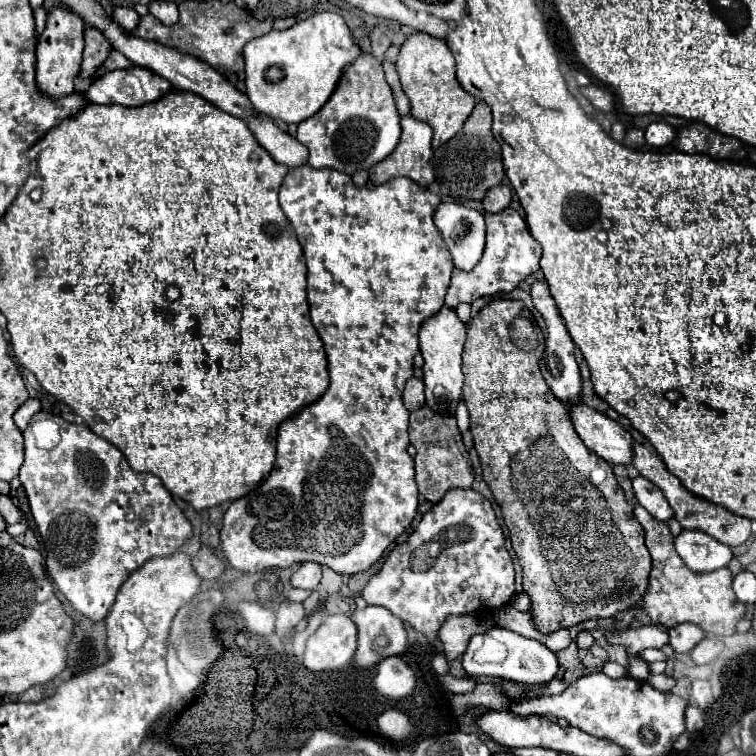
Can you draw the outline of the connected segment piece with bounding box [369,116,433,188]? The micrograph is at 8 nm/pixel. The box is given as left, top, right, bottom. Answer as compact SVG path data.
M403 116L401 118L401 126L403 126L401 142L397 144L397 148L393 150L391 156L387 156L385 160L381 160L381 164L375 164L369 170L369 178L371 178L373 184L385 184L391 178L405 176L405 178L415 180L419 186L427 188L433 182L433 164L431 164L433 162L433 150L431 150L433 132L425 122L415 120L413 116Z

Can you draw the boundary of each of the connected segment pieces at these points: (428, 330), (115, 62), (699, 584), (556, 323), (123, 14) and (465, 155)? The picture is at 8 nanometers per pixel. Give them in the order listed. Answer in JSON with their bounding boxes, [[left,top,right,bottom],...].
[[419,306,465,416],[95,50,133,76],[635,508,745,636],[531,278,583,408],[113,8,139,30],[435,102,505,200]]

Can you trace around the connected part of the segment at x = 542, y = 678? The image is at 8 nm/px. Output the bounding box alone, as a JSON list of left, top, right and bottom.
[461,628,559,684]

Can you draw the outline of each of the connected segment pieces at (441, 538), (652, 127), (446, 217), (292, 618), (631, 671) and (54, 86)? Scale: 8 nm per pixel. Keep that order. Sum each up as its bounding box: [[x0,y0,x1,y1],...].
[[361,490,515,654],[645,122,675,148],[435,202,485,270],[275,602,305,640],[627,654,649,680],[35,6,83,98]]

